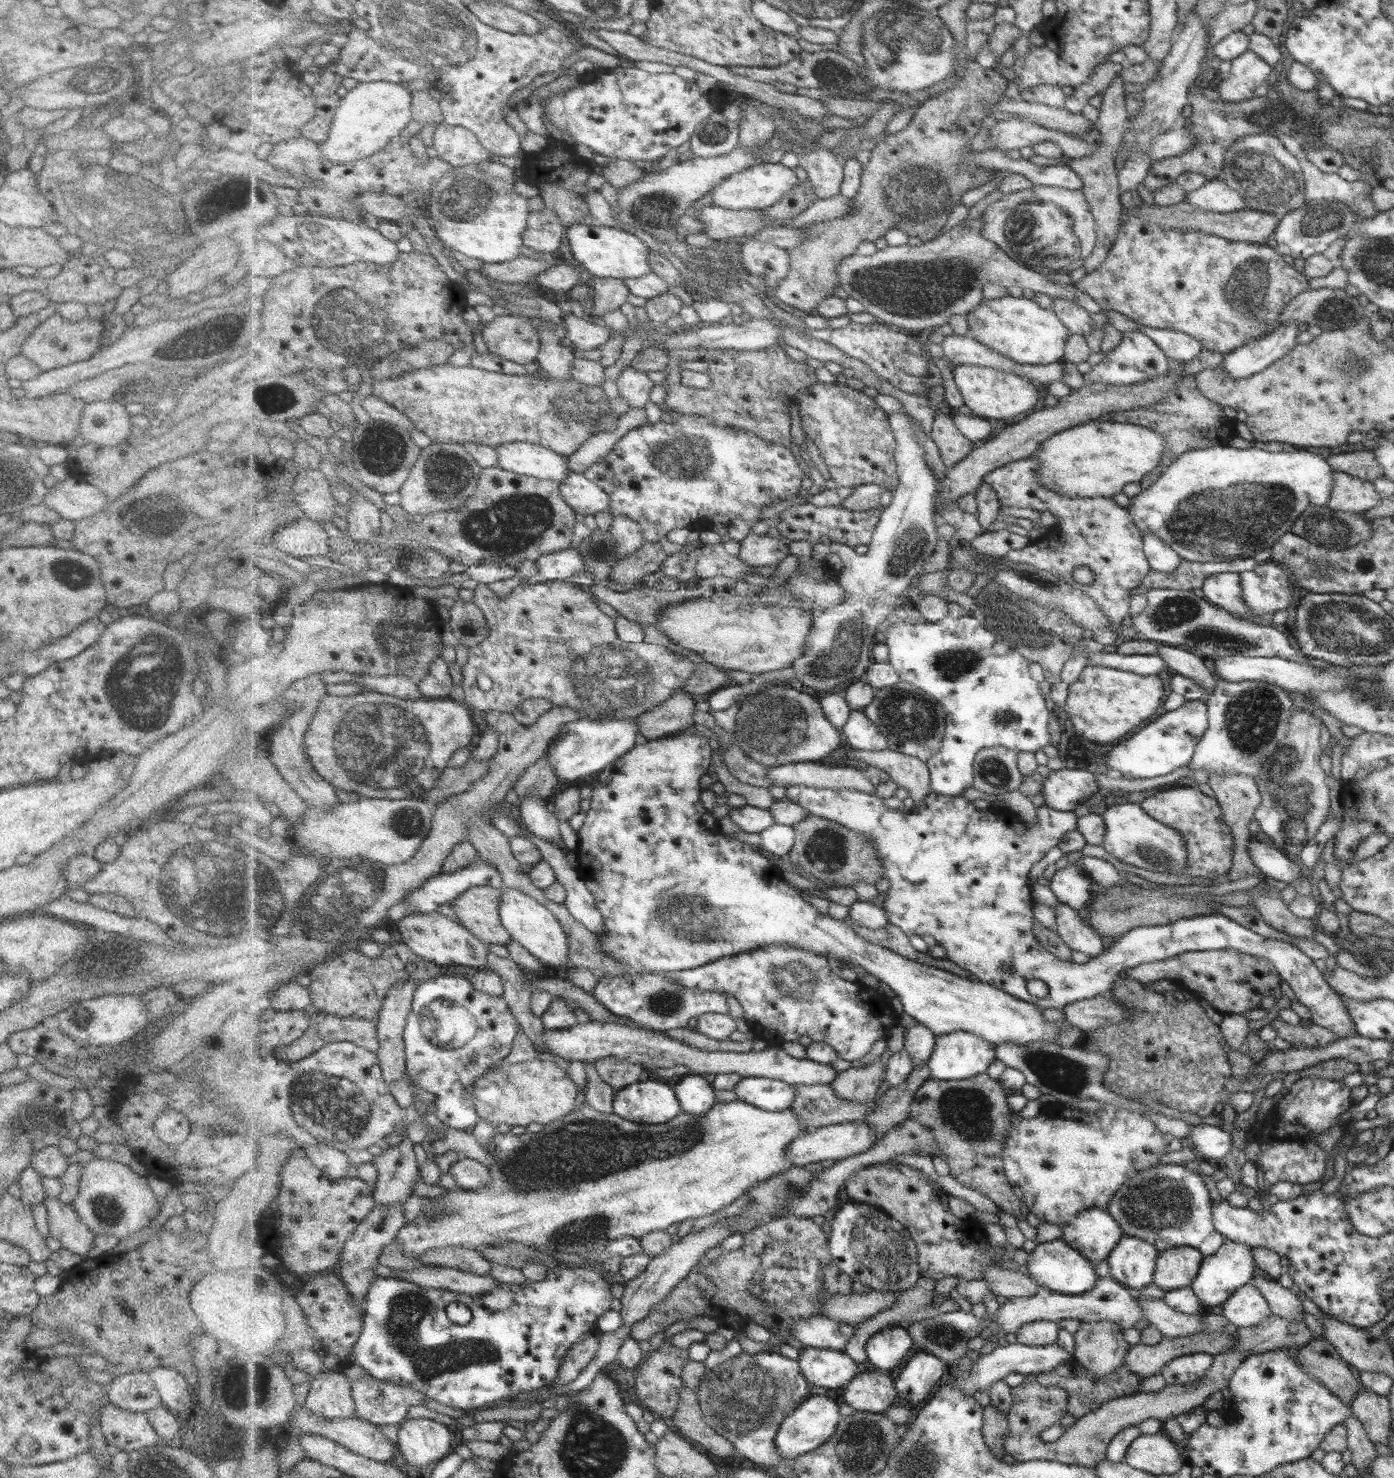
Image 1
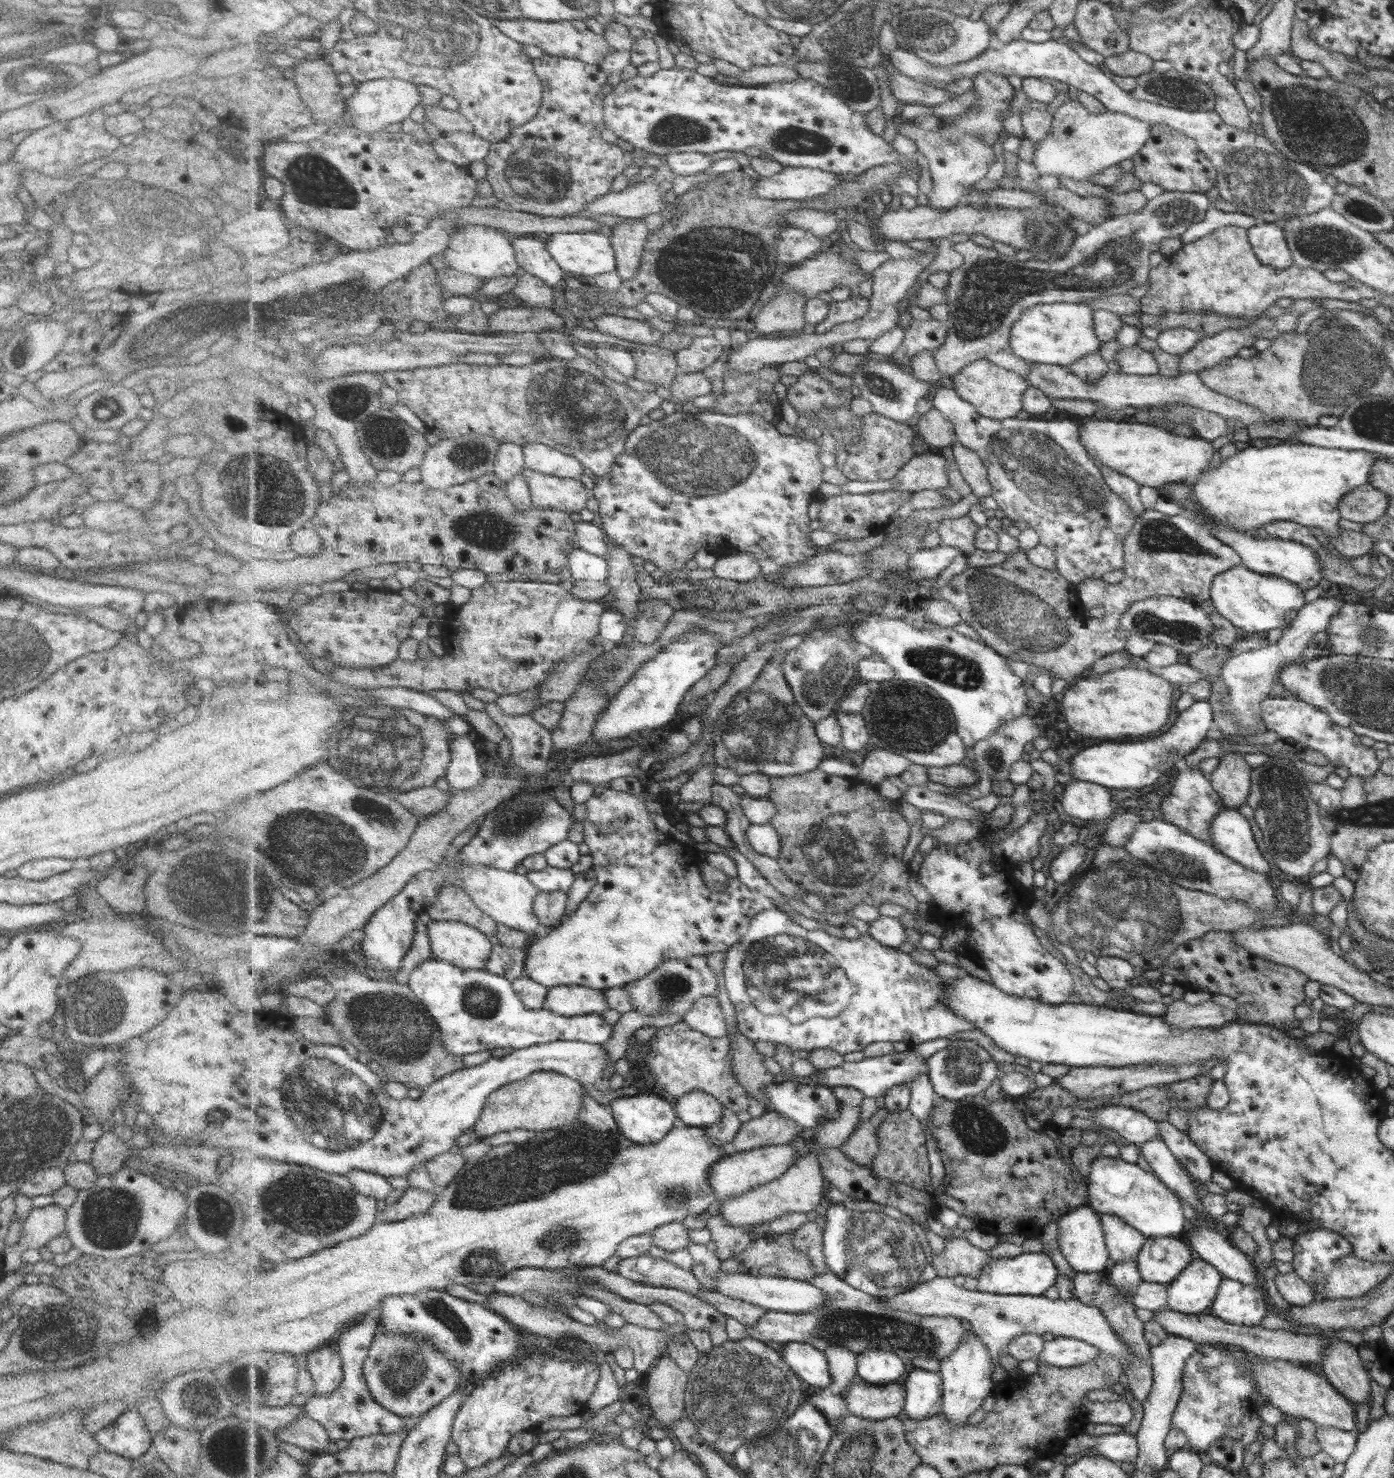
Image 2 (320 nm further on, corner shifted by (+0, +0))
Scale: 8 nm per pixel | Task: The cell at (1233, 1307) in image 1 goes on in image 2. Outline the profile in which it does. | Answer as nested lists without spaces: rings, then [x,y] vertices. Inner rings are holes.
[[[1223,1278],[1219,1294],[1208,1313],[1233,1325],[1258,1326],[1266,1316],[1264,1294],[1252,1286]]]

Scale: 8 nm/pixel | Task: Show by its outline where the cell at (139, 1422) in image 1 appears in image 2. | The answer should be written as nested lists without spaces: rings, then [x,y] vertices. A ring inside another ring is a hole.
[[[136,1407],[123,1412],[114,1423],[99,1430],[95,1439],[106,1452],[132,1461],[152,1451],[153,1434],[147,1429]]]

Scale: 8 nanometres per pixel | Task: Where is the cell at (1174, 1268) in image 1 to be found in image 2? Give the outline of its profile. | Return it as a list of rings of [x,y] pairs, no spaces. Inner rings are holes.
[[[1147,1238],[1136,1261],[1143,1282],[1168,1286],[1192,1264],[1192,1252],[1184,1240]]]

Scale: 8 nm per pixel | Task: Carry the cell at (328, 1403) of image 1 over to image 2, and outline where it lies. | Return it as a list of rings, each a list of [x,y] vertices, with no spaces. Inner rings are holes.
[[[328,1345],[321,1350],[313,1351],[307,1359],[310,1362],[310,1373],[313,1374],[317,1386],[315,1394],[332,1394],[343,1385],[345,1366],[341,1350],[334,1350]]]

